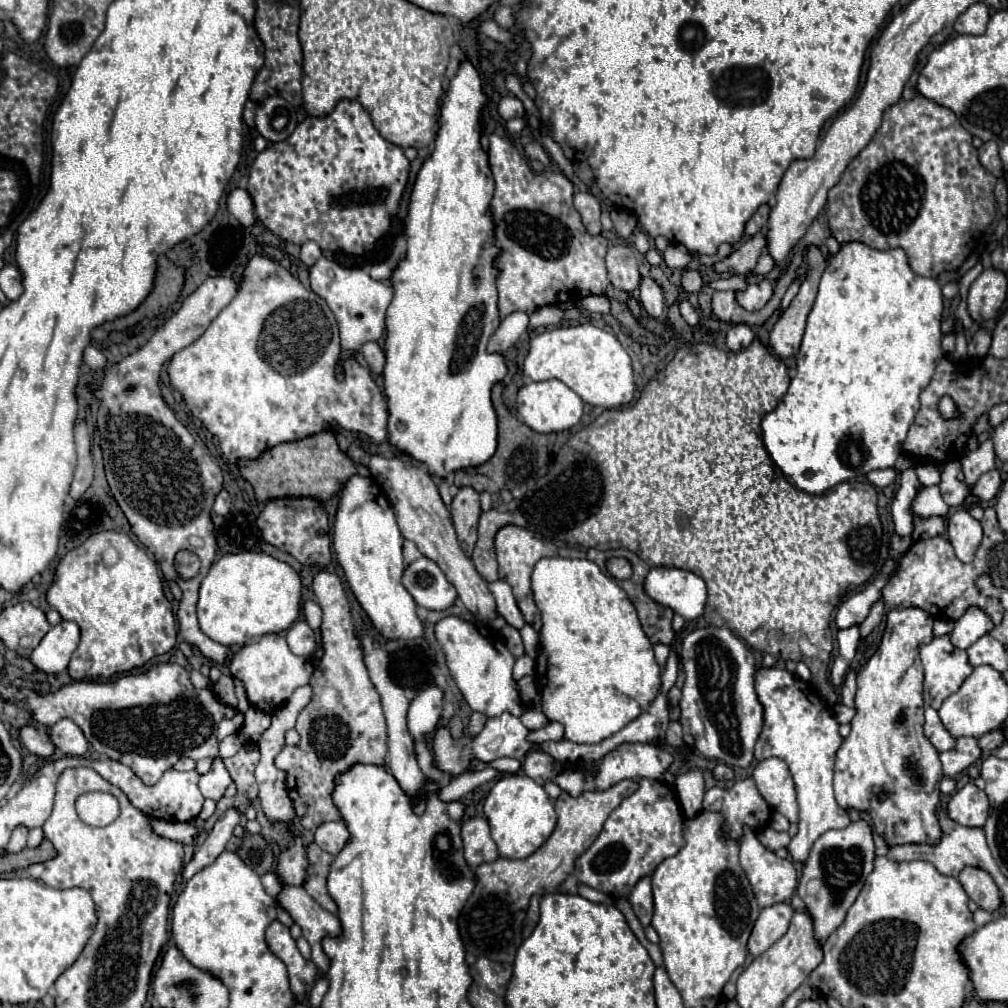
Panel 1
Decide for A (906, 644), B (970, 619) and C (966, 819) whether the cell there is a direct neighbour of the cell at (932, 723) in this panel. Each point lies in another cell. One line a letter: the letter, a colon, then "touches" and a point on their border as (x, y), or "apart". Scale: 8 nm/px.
A: touches (925, 735)
B: apart
C: apart

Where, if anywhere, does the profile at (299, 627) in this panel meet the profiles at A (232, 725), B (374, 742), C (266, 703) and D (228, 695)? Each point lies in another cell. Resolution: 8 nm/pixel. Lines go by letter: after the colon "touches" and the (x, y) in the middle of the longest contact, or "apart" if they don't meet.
A: apart
B: touches (318, 639)
C: touches (292, 651)
D: apart

